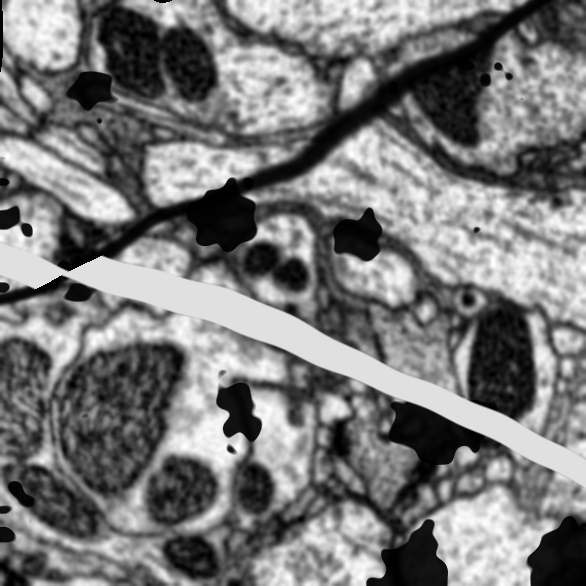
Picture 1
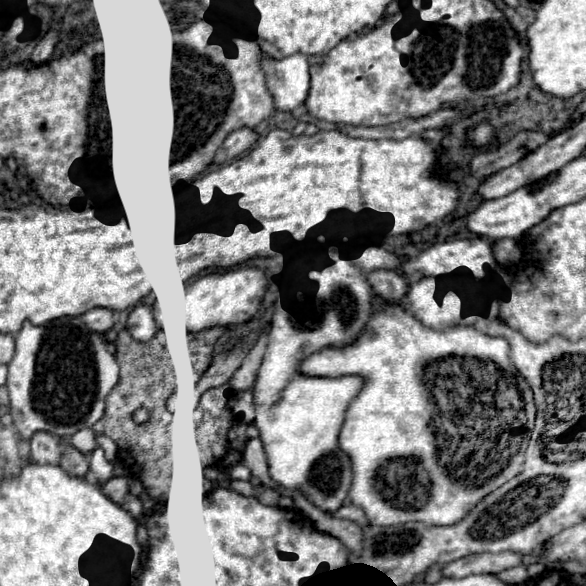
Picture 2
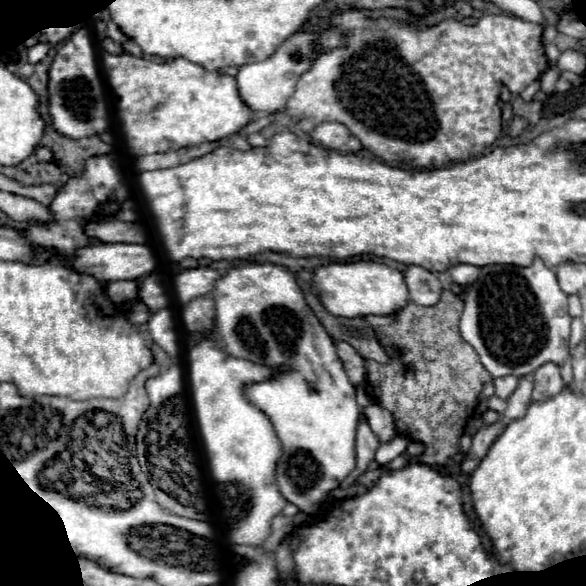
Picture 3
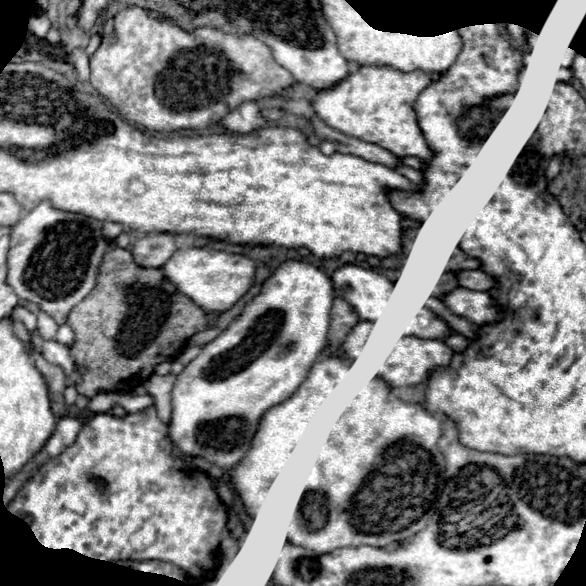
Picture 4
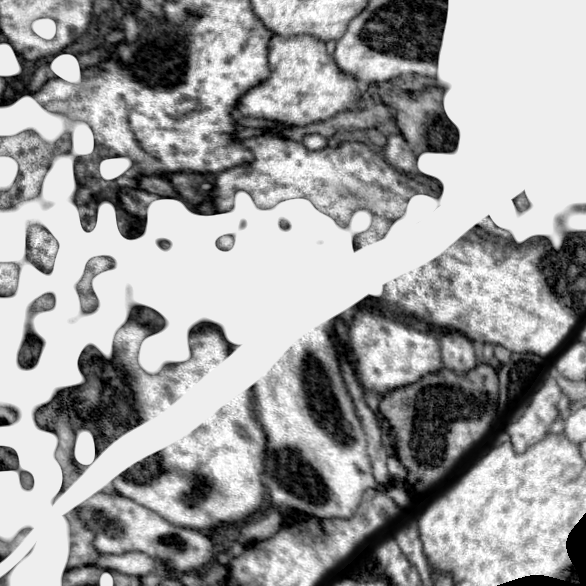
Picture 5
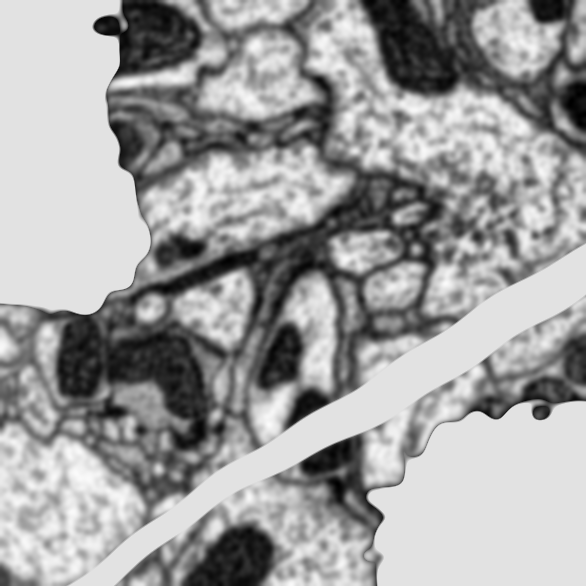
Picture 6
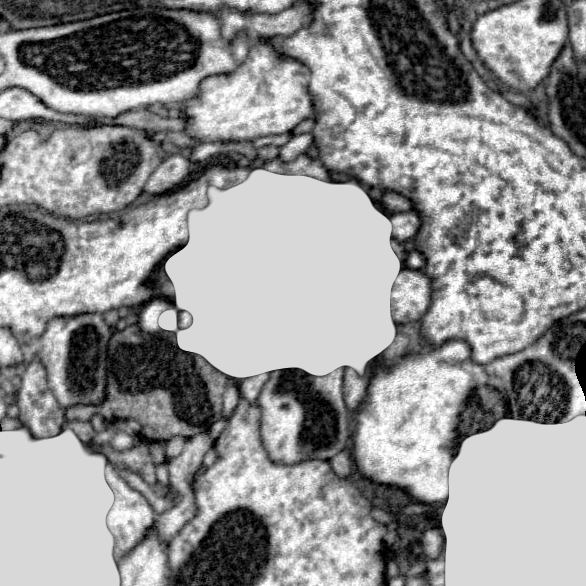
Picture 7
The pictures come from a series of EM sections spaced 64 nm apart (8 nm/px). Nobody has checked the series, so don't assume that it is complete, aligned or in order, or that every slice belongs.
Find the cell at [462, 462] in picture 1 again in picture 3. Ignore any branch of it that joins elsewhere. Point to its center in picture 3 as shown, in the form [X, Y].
[503, 387]

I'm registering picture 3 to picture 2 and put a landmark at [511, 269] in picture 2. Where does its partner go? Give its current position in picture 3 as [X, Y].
[116, 314]

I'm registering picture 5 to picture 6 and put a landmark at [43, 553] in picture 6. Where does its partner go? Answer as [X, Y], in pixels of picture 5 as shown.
[523, 557]

